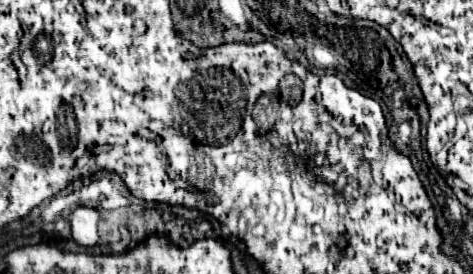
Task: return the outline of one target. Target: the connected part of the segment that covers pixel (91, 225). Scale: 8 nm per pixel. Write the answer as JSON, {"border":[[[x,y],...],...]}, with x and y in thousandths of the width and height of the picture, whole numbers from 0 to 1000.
{"border":[[[161,759],[152,774],[152,869],[161,891],[195,905],[207,891],[207,825],[211,781],[199,759]]]}

